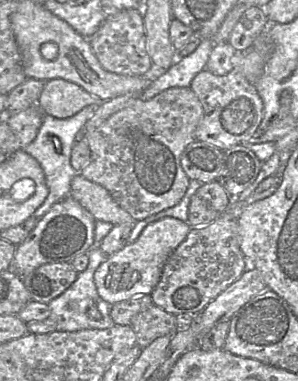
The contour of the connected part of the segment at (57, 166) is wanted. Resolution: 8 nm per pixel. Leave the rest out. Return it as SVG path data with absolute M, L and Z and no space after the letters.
M88 105L75 115L59 119L50 115L43 115L43 121L39 128L36 138L24 148L24 150L35 158L41 165L48 195L45 201L37 208L33 216L38 220L43 217L50 208L57 202L64 199L70 193L71 181L77 172L70 163L71 152L75 142L81 137L86 122L93 116L98 105Z

